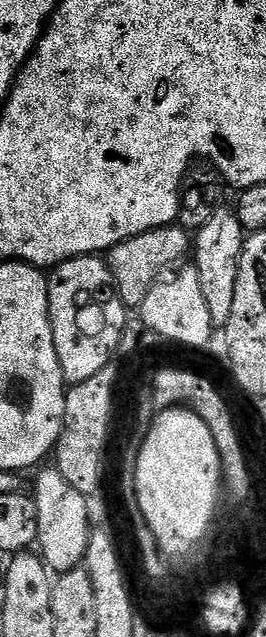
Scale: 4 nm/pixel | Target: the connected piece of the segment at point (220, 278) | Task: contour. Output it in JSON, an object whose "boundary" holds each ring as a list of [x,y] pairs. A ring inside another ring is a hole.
{"boundary":[[[214,210],[211,221],[197,230],[191,243],[191,263],[199,273],[199,285],[203,289],[211,321],[217,329],[224,329],[231,317],[231,308],[235,302],[235,281],[239,277],[239,257],[243,253],[247,234],[243,225],[239,225],[236,210],[221,210]]]}

